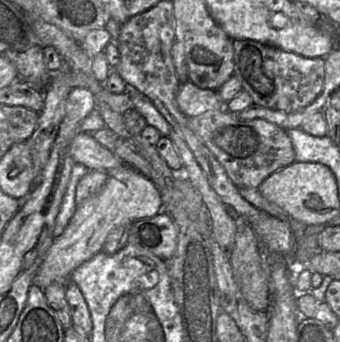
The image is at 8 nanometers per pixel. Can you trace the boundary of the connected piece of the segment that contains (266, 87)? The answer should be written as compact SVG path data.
M231 39L231 40L233 47L233 62L234 62L233 76L237 77L238 80L240 81L242 90L247 92L251 96L253 105L257 107L265 107L277 111L284 111L286 113L291 113L298 111L306 107L310 103L312 103L322 91L324 84L324 58L320 58L320 57L306 58L301 55L284 51L279 48L271 47L250 39Z

